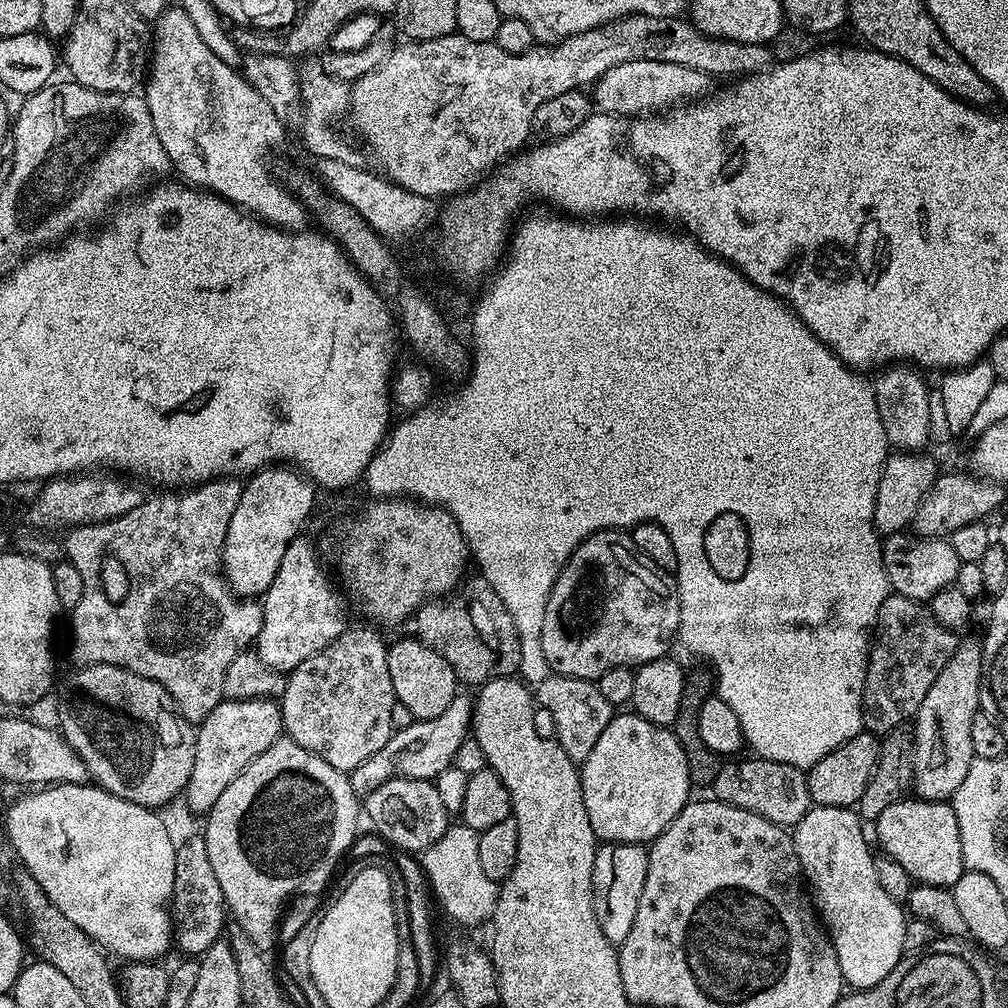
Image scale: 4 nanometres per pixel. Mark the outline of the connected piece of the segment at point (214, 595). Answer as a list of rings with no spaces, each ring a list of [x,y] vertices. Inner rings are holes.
[[[217,478],[205,480],[195,486],[184,486],[179,490],[164,490],[161,496],[149,495],[134,510],[116,516],[113,520],[98,520],[95,523],[77,524],[67,529],[68,537],[63,537],[62,552],[66,560],[78,568],[78,573],[84,579],[82,598],[76,608],[70,612],[72,617],[72,656],[76,662],[89,664],[120,664],[129,668],[134,674],[149,676],[158,682],[172,696],[176,711],[193,726],[198,726],[225,699],[224,683],[226,669],[238,653],[245,651],[255,641],[256,635],[262,630],[264,605],[256,598],[241,598],[233,592],[227,580],[224,579],[220,555],[226,542],[226,530],[230,530],[230,518],[234,518],[234,506],[238,506],[241,481],[236,478]]]

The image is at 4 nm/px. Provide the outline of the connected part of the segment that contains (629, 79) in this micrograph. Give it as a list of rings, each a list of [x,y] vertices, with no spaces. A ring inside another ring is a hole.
[[[631,60],[610,66],[610,70],[606,70],[606,74],[596,80],[590,96],[599,111],[610,112],[614,116],[644,118],[707,97],[708,84],[710,78],[705,72],[699,72],[690,66],[678,66],[678,62]]]

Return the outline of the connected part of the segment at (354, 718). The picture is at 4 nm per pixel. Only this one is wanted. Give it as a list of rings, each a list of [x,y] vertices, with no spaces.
[[[345,628],[343,634],[326,646],[326,650],[318,650],[318,654],[306,658],[306,662],[287,673],[287,677],[286,690],[278,700],[283,731],[299,746],[325,759],[335,770],[351,774],[370,758],[370,754],[378,754],[378,750],[388,744],[393,733],[390,710],[398,701],[394,682],[390,682],[388,644],[374,629]]]

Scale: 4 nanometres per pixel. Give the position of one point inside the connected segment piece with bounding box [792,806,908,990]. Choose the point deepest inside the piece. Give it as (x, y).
(867, 928)

